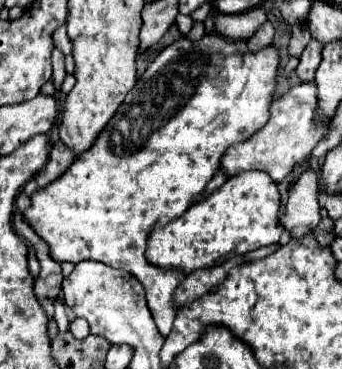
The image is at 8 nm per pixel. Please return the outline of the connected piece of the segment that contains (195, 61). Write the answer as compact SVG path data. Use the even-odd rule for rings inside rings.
M211 32L207 36L203 36L199 42L191 42L187 38L179 38L175 44L167 46L153 62L151 66L145 70L145 74L137 80L137 84L133 86L133 90L125 96L125 102L119 106L119 110L115 112L115 116L107 122L107 126L103 128L103 134L99 134L95 138L95 144L83 152L83 156L77 156L75 162L71 164L71 168L67 168L67 172L63 174L63 178L55 180L55 184L49 184L47 188L37 188L31 196L31 206L25 210L23 220L37 232L37 236L41 236L47 246L49 246L49 256L63 264L63 262L83 262L83 260L95 260L113 268L121 268L125 272L129 272L131 276L135 276L147 294L147 304L149 310L153 314L153 320L159 328L159 334L163 334L167 338L167 334L173 328L173 320L177 314L177 308L173 304L173 290L185 280L185 274L181 270L163 270L163 268L155 268L145 260L145 250L147 250L147 238L151 234L151 230L155 228L157 222L161 222L161 218L179 218L193 202L193 198L197 198L203 188L207 186L207 182L213 178L213 174L219 170L219 160L225 154L225 150L237 142L243 142L247 138L251 138L259 128L263 128L263 124L267 124L269 120L269 106L273 102L273 90L275 90L275 78L277 78L277 66L279 66L279 54L273 46L267 46L263 50L259 50L257 54L251 54L247 50L245 42L229 42L223 36Z

